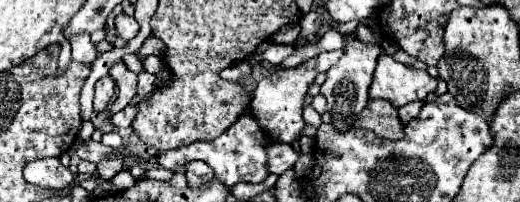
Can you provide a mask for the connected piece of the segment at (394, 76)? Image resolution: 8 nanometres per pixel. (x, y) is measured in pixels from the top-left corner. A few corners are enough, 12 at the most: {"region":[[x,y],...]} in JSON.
{"region":[[377,59],[371,99],[395,107],[425,99],[437,89],[427,71]]}

